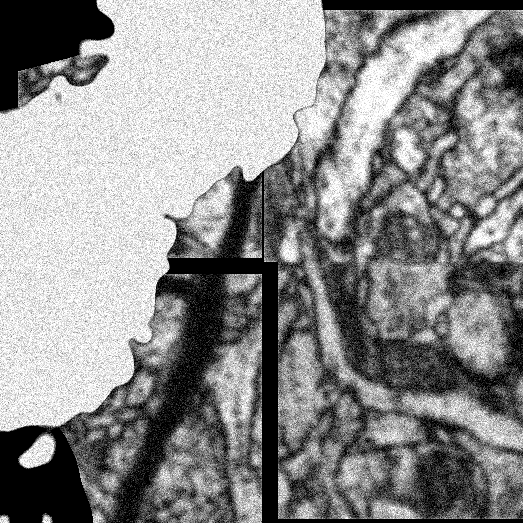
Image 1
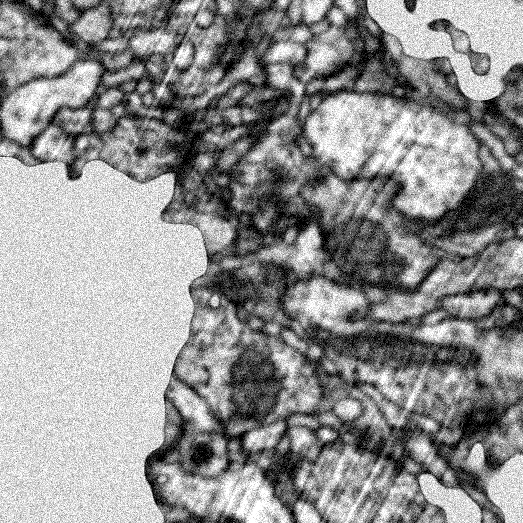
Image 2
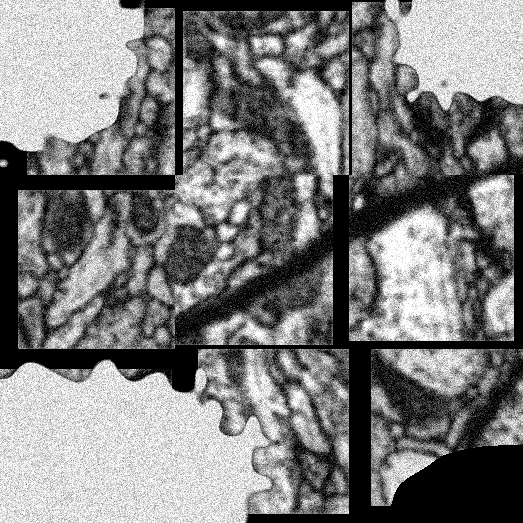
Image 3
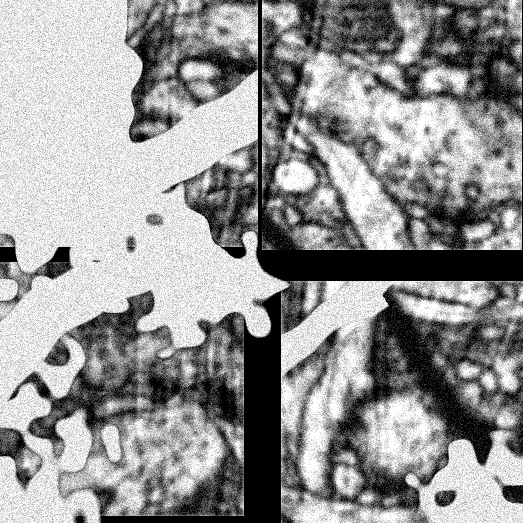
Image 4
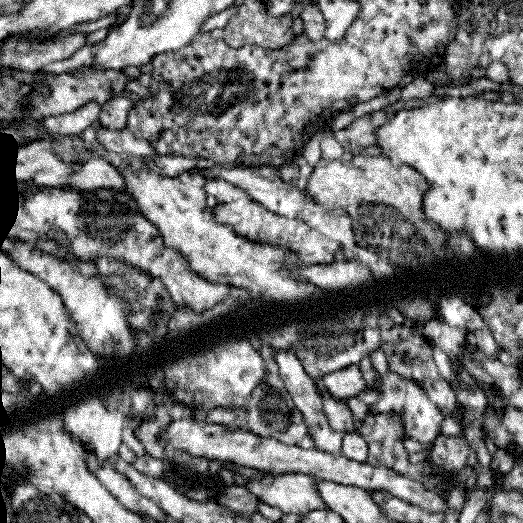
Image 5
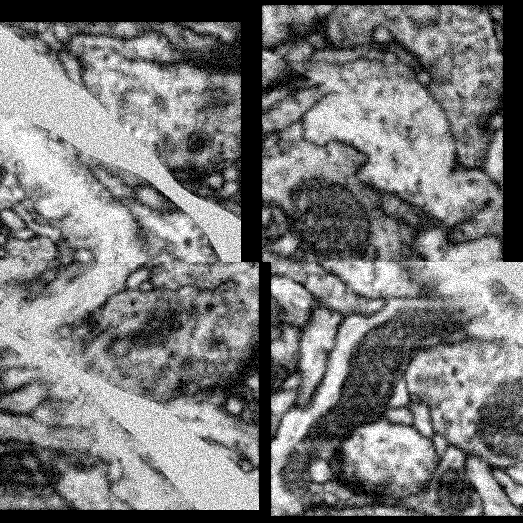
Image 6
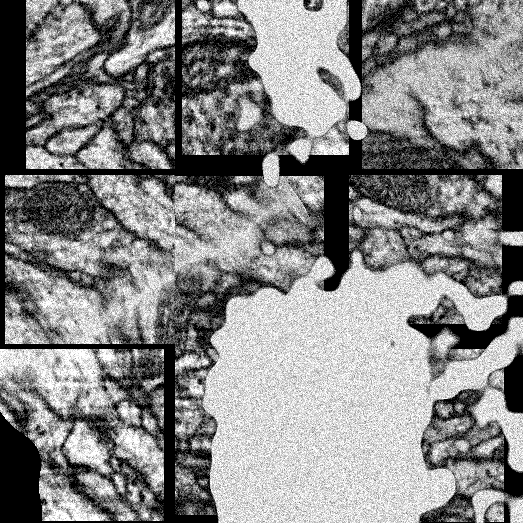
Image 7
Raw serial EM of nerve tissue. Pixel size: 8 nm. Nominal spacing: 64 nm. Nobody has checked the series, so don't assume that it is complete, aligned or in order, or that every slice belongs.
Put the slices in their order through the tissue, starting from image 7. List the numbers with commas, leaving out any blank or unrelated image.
7, 5, 6, 1, 4, 3, 2

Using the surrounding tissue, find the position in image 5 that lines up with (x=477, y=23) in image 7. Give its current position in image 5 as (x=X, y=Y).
(x=513, y=87)

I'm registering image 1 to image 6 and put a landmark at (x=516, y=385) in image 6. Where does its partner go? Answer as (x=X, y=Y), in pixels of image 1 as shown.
(x=377, y=248)

